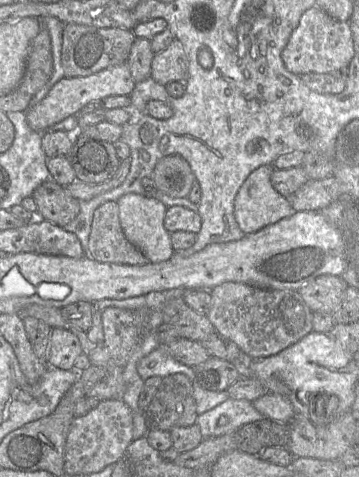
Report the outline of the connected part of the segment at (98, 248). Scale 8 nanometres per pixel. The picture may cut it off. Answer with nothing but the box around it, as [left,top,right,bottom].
[88,201,149,263]

